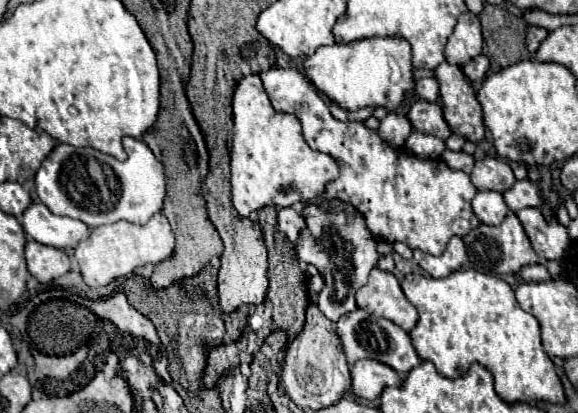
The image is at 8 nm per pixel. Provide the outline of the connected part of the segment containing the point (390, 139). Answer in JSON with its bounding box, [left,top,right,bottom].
[378,113,412,147]

